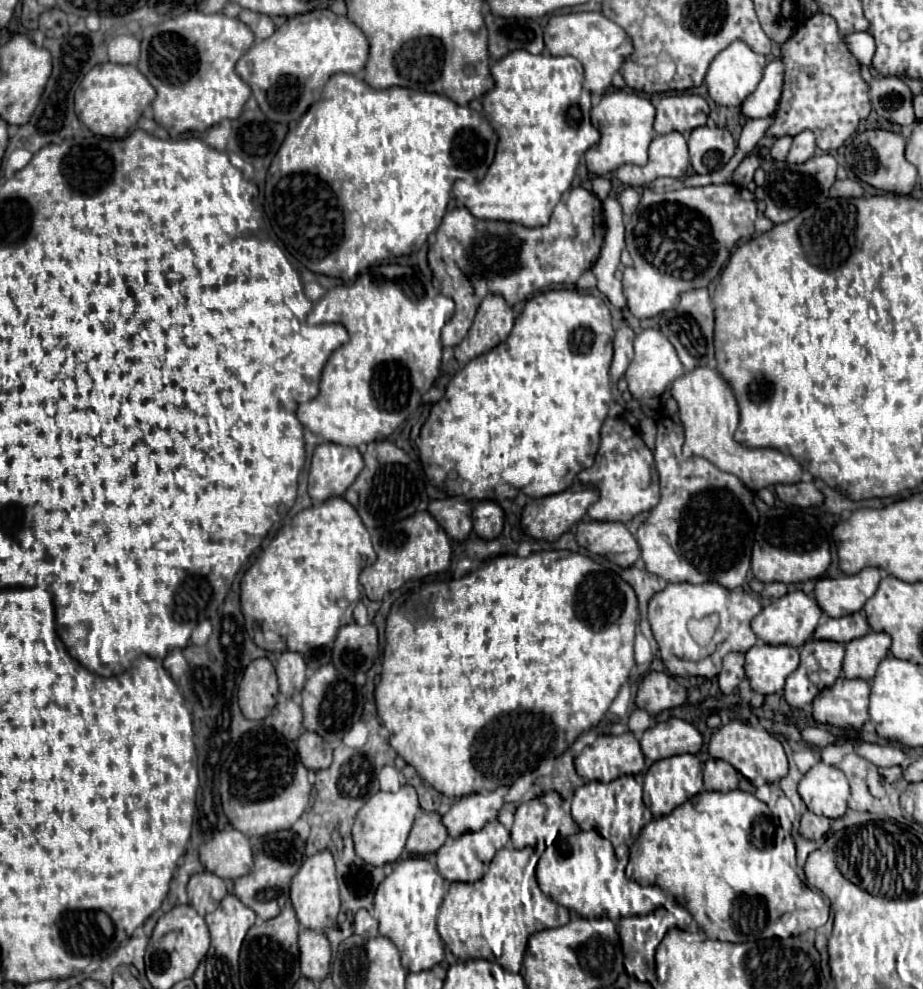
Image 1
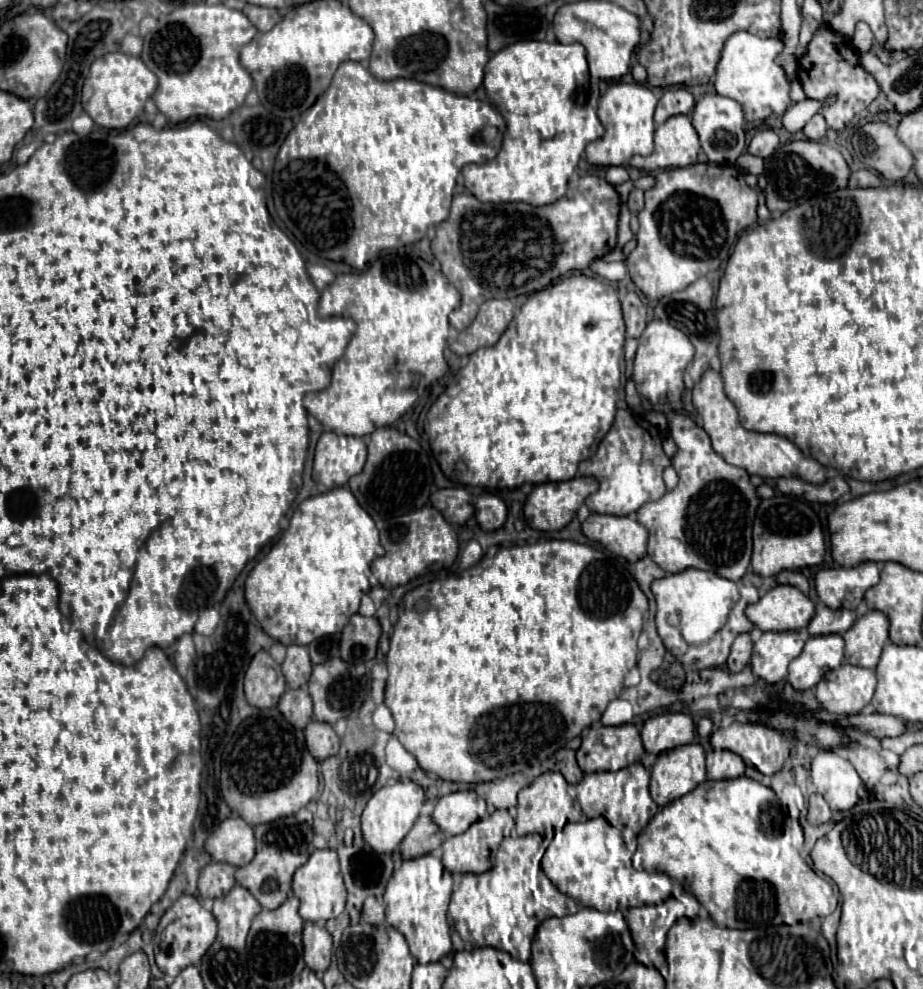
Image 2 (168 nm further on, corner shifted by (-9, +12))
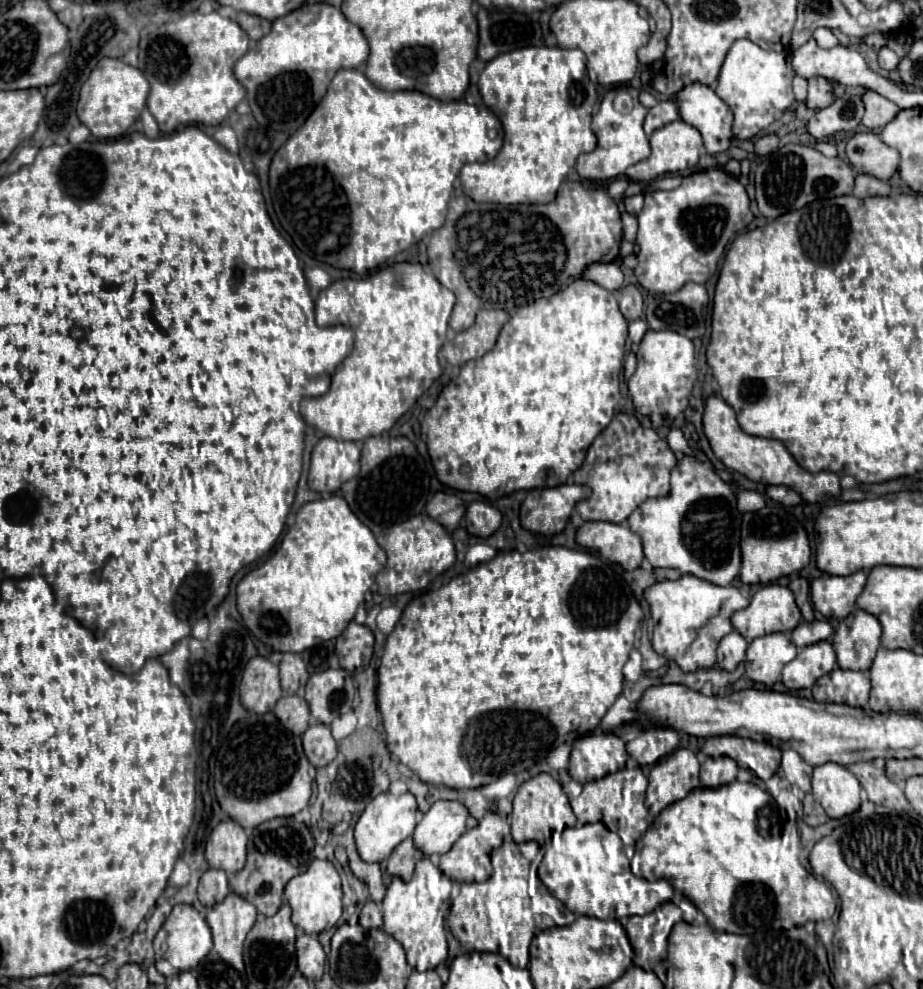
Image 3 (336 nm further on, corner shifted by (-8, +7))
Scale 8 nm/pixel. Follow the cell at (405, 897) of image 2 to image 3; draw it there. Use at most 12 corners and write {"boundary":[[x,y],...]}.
{"boundary":[[429,858],[393,878],[383,930],[415,970],[447,960],[451,880]]}

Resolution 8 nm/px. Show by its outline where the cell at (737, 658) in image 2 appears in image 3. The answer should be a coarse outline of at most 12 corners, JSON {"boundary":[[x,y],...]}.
{"boundary":[[735,630],[719,642],[717,664],[733,672],[749,642]]}

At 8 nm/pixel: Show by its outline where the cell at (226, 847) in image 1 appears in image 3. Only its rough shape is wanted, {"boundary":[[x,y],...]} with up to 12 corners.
{"boundary":[[237,822],[213,828],[205,858],[235,874],[245,866],[247,834]]}

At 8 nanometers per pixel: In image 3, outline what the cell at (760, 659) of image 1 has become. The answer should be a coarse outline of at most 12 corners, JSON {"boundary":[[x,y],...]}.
{"boundary":[[789,634],[755,638],[745,658],[753,682],[773,686],[797,656]]}

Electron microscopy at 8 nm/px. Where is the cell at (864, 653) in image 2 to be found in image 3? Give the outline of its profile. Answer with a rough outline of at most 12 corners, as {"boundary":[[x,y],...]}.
{"boundary":[[859,608],[833,636],[839,668],[867,672],[881,646],[877,618]]}

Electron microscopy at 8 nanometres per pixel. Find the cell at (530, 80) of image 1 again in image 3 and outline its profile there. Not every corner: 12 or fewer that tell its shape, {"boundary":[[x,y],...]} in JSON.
{"boundary":[[527,46],[487,62],[504,130],[465,164],[475,202],[553,202],[597,138],[581,50]]}

